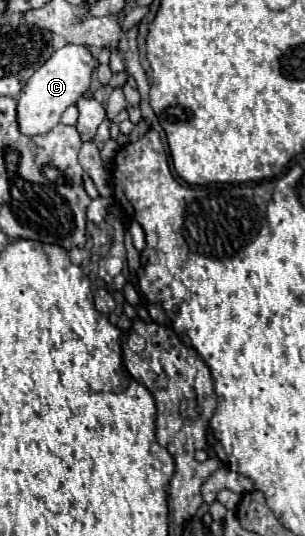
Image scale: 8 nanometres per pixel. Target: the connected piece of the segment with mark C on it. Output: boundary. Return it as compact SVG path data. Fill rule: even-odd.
M68 44L56 50L24 84L16 98L16 112L18 112L18 128L26 136L38 136L50 132L58 122L62 112L76 104L76 100L90 88L90 78L96 62L86 46Z

